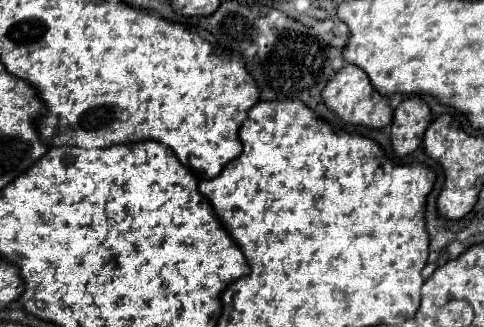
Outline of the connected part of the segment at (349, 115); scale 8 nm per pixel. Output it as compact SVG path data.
M343 66L333 78L331 82L323 88L321 98L325 102L325 106L335 112L345 124L353 124L353 126L367 126L367 128L383 128L391 122L391 108L389 108L389 98L379 96L369 80L369 76L357 68L357 66Z

